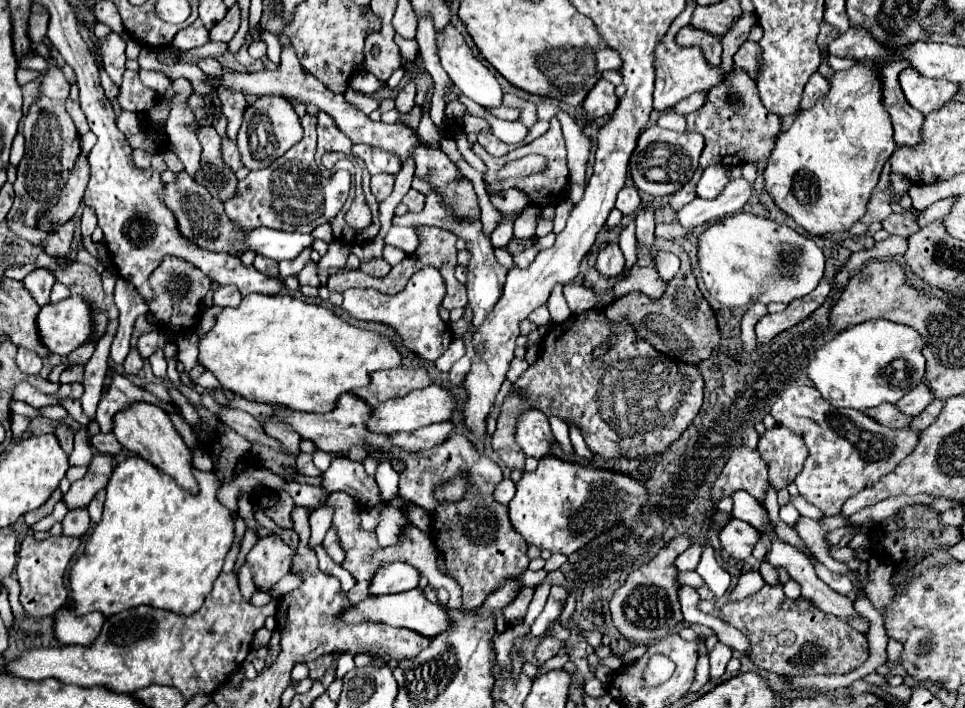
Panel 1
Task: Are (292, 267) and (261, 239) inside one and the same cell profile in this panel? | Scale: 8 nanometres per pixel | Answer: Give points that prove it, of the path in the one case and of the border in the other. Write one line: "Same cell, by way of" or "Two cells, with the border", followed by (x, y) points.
Two cells, with the border (279, 264), (281, 261), (284, 260), (295, 260), (298, 256), (300, 256), (300, 254), (305, 249), (311, 249)

